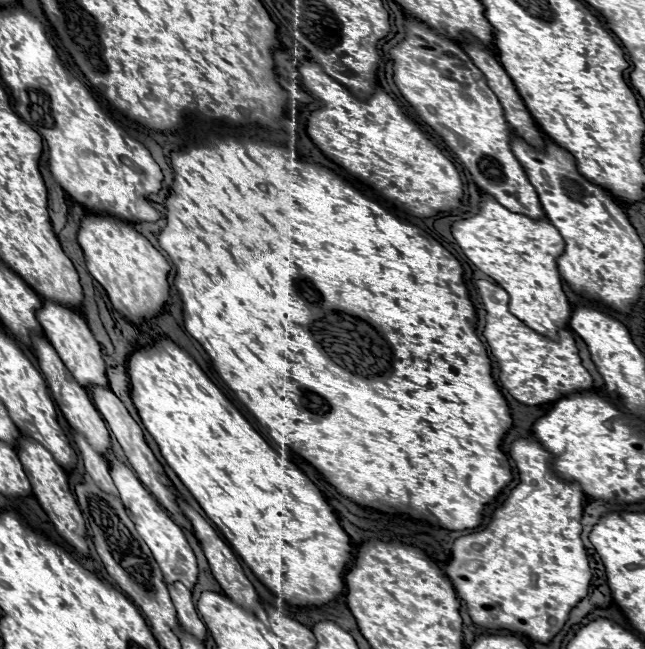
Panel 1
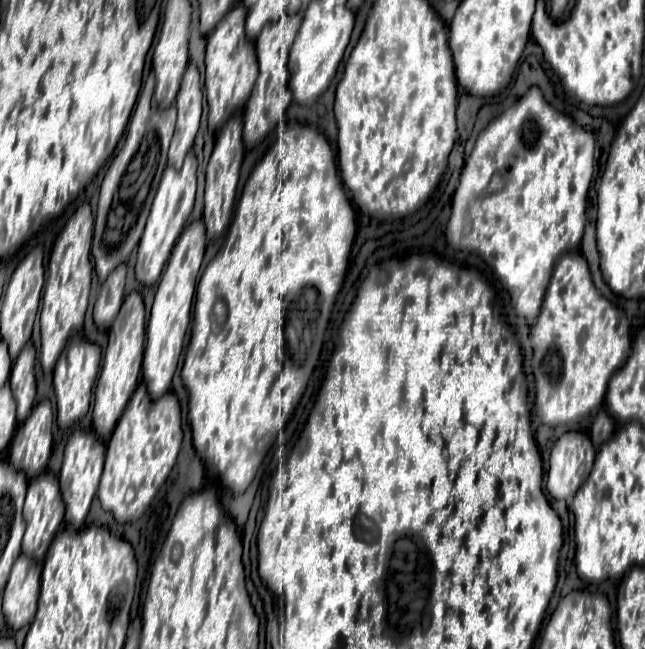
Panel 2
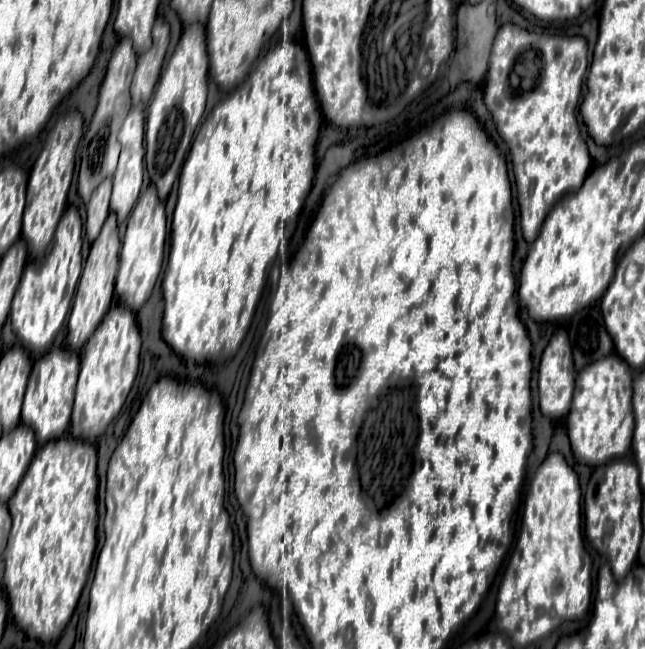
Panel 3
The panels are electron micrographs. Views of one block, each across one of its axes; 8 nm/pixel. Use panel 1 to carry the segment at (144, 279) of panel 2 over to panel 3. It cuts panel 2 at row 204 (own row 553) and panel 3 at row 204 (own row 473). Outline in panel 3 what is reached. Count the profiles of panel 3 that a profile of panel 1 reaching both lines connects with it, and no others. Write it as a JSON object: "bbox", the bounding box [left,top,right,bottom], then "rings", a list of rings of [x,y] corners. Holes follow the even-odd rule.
{"bbox":[110,104,144,222],"rings":[[[140,104],[132,106],[124,118],[118,132],[118,142],[122,152],[114,174],[110,206],[122,222],[138,200],[144,174],[144,108]]]}

